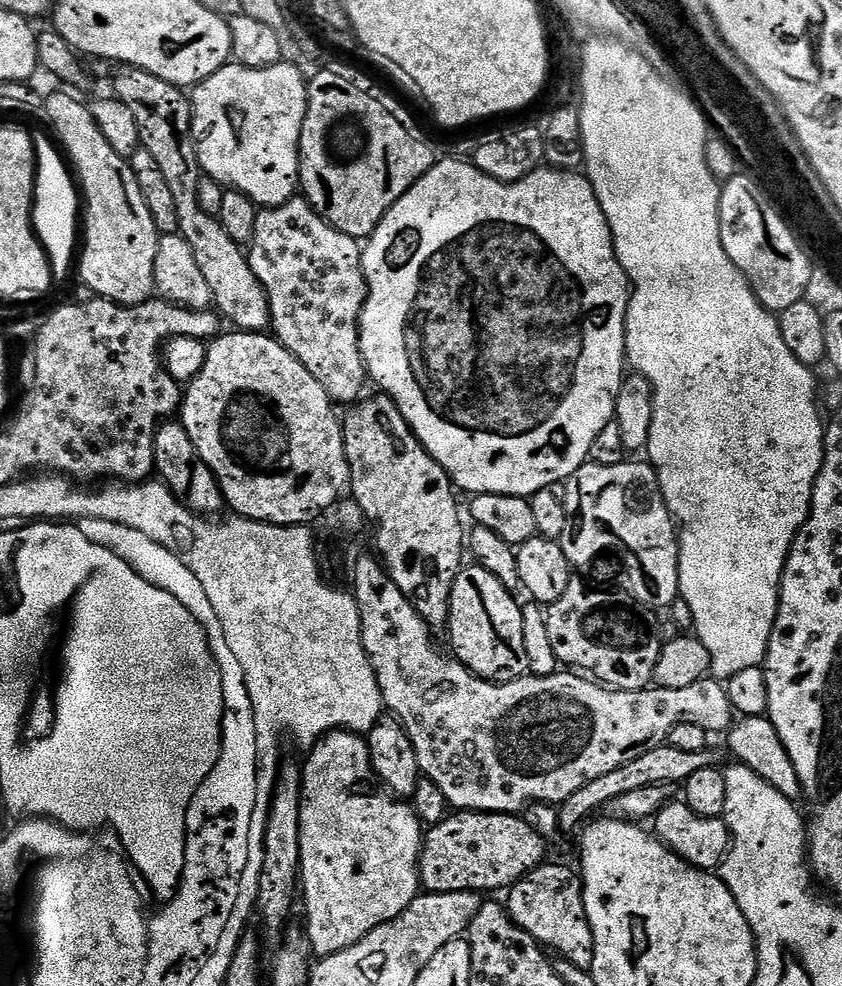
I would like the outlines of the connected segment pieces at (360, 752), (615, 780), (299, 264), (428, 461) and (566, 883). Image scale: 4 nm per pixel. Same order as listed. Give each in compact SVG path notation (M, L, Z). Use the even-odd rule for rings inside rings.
M337 730L327 732L312 745L307 753L308 761L302 764L302 794L300 795L300 878L298 881L299 891L302 893L302 904L304 900L304 924L308 927L307 947L317 953L317 957L323 958L333 956L335 952L346 950L350 946L357 944L370 930L398 918L410 902L414 902L418 893L421 891L420 882L420 852L421 844L424 842L425 833L422 831L422 821L417 816L413 805L397 798L374 778L372 770L372 759L368 749L367 739L363 735L355 732Z
M663 744L656 748L649 748L636 759L632 759L629 763L623 764L618 770L611 771L608 774L602 775L600 778L587 783L581 790L575 791L570 798L563 801L559 805L558 811L560 813L560 827L563 831L576 827L580 820L586 816L591 817L592 813L598 806L609 805L616 797L621 797L622 794L628 794L632 790L638 790L639 787L667 784L669 786L682 784L688 780L689 776L695 771L704 770L708 768L721 769L728 759L727 751L723 748L716 748L710 746L702 751L686 751L678 750L669 744Z
M297 194L277 208L257 211L246 255L250 270L268 296L270 332L274 339L322 382L328 397L337 405L348 406L359 401L364 380L366 384L364 355L360 349L360 316L368 303L368 281L364 278L362 248L357 237L333 228L303 195Z
M381 392L375 395L351 407L350 414L345 415L342 422L350 492L361 506L365 519L369 523L374 522L376 526L375 551L390 578L394 578L398 590L406 594L414 610L418 610L429 628L443 629L448 622L450 594L454 590L456 576L465 563L464 556L466 558L466 528L463 528L460 520L457 493L448 472L421 445L398 410L396 401Z
M545 862L508 888L506 895L508 914L522 931L533 936L545 949L553 948L557 957L564 957L574 966L591 969L594 934L586 918L584 885L575 867Z

